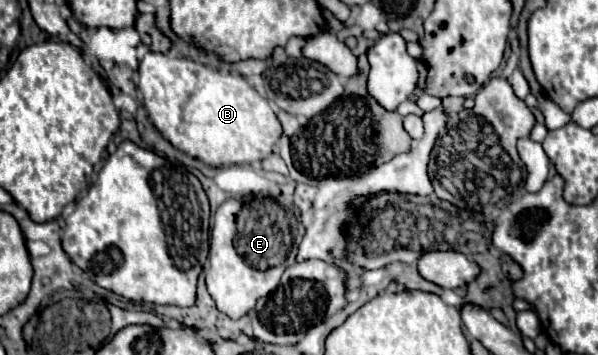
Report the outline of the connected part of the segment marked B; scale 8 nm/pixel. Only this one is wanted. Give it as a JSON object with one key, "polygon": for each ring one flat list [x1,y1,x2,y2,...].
{"polygon":[[147,52,139,62,139,90,143,94,143,106,155,124,155,128,167,138,177,150,199,158,209,166,231,166,251,164,267,158,273,152,273,144,281,136,281,124,271,110,269,102,247,82,241,74,223,74,205,64,193,62,191,58,171,58,163,52]]}

